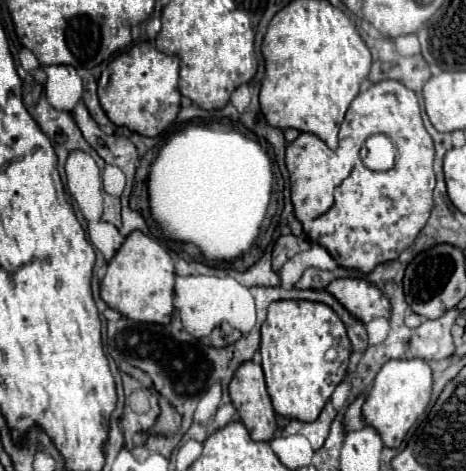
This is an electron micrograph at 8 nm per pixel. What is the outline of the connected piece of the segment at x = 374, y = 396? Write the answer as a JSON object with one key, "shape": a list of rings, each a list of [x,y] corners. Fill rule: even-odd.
{"shape":[[[391,360],[381,366],[363,404],[363,420],[375,426],[387,448],[399,448],[409,428],[423,415],[431,400],[431,368],[425,360]]]}

